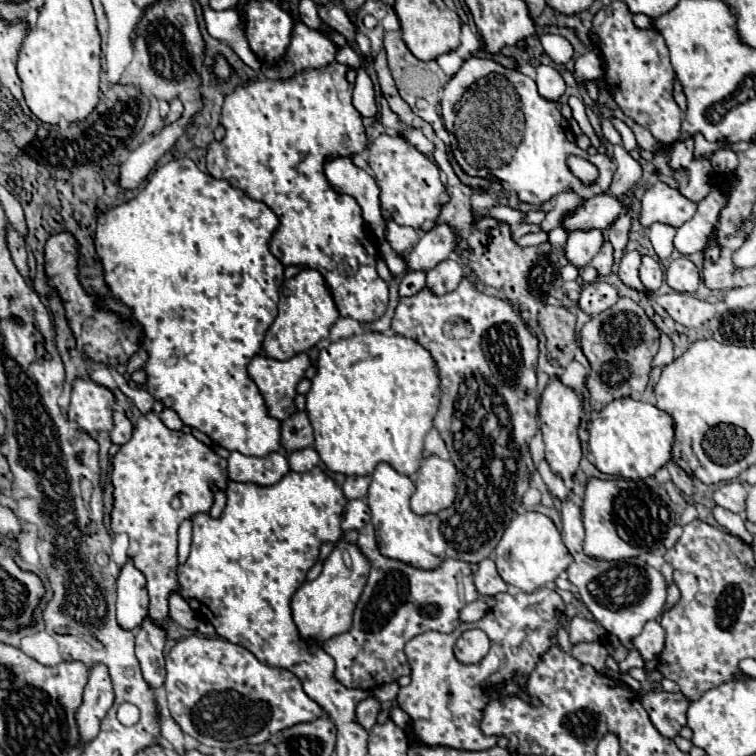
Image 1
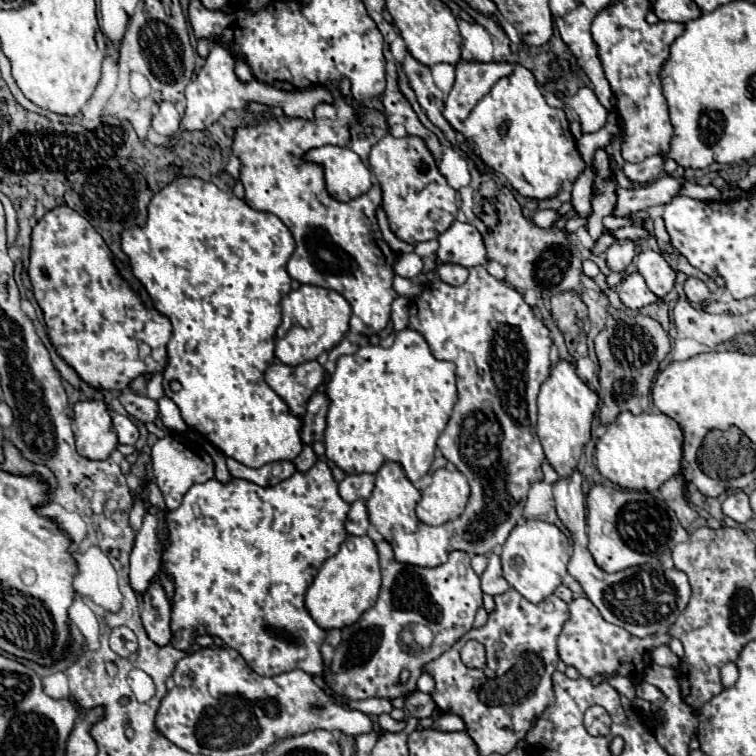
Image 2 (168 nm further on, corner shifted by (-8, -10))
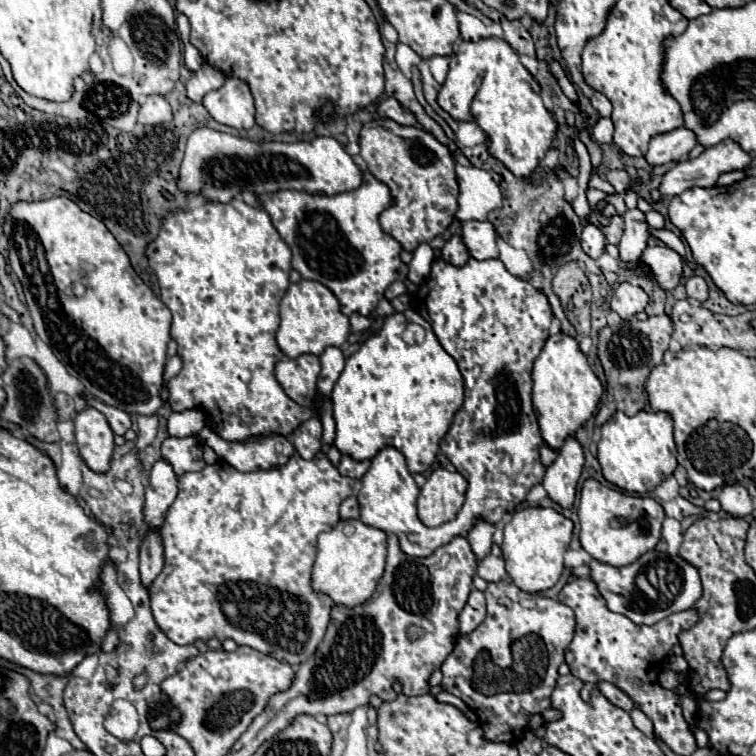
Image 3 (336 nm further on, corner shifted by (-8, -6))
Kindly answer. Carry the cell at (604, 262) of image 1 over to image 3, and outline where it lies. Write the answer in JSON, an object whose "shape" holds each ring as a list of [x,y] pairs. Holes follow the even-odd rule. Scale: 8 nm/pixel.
{"shape":[[[639,208],[625,212],[625,232],[619,242],[621,260],[639,260],[651,238],[645,214]]]}

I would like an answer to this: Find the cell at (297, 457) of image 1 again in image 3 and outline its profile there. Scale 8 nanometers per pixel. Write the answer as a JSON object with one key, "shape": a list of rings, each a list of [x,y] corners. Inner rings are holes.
{"shape":[[[311,418],[307,422],[303,422],[301,426],[297,426],[297,430],[293,430],[291,434],[291,442],[297,450],[297,454],[301,454],[305,460],[313,458],[319,448],[321,448],[321,422],[317,418]]]}

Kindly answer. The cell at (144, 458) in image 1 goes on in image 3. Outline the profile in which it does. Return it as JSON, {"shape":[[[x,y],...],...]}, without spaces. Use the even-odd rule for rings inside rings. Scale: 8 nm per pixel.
{"shape":[[[195,436],[167,438],[161,446],[161,452],[163,452],[163,458],[173,466],[177,476],[185,472],[197,472],[205,466],[203,446]]]}

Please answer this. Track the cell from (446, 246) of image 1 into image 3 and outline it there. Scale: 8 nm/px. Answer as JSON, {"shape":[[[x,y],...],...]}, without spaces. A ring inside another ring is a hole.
{"shape":[[[461,222],[461,234],[463,242],[469,248],[469,254],[475,260],[489,260],[489,258],[499,258],[499,248],[497,248],[497,232],[491,222]]]}

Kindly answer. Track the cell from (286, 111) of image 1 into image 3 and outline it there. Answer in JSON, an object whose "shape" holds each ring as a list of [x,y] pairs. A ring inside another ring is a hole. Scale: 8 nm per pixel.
{"shape":[[[371,173],[364,174],[359,188],[336,196],[313,196],[295,190],[261,194],[265,212],[271,216],[279,236],[293,252],[293,268],[301,278],[325,284],[339,300],[341,312],[369,316],[383,298],[387,286],[407,276],[401,262],[401,244],[379,226],[379,214],[393,206],[391,190]]]}

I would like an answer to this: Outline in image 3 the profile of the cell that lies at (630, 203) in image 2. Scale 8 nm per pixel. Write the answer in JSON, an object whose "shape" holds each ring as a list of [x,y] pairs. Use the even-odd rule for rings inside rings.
{"shape":[[[725,140],[717,146],[705,148],[697,158],[677,162],[677,166],[663,176],[659,188],[663,196],[677,196],[693,186],[711,188],[717,184],[717,178],[721,174],[745,170],[749,164],[751,156],[741,150],[737,142]]]}

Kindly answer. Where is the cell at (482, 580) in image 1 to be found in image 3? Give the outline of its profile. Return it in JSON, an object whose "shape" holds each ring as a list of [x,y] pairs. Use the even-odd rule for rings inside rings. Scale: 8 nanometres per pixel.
{"shape":[[[493,544],[491,552],[479,560],[479,566],[477,566],[477,574],[487,580],[487,582],[499,582],[507,576],[505,572],[505,560],[503,560],[503,554],[501,554],[501,548],[497,544]]]}

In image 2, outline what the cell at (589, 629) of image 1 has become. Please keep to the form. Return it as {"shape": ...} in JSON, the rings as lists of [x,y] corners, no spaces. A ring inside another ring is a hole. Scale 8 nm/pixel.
{"shape":[[[587,598],[573,600],[569,604],[569,612],[571,618],[563,626],[563,632],[559,636],[559,656],[565,664],[575,666],[587,678],[593,678],[595,674],[621,674],[631,678],[637,684],[643,680],[643,672],[651,664],[651,650],[671,640],[669,634],[637,638],[629,634],[625,628],[605,622],[599,610]]]}

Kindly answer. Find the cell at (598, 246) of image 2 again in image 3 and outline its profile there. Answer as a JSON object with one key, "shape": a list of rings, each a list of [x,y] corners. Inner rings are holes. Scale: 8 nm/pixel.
{"shape":[[[619,214],[611,216],[611,218],[609,218],[609,224],[603,228],[603,232],[605,232],[605,236],[607,236],[607,242],[617,246],[619,240],[621,240],[621,234],[623,234],[623,218],[621,218]]]}

